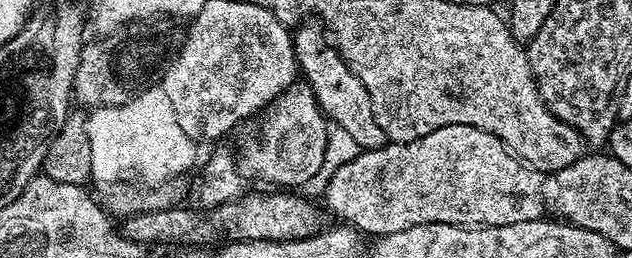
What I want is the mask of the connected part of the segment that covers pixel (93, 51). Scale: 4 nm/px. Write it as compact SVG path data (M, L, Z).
M155 17L131 22L116 33L96 36L93 42L92 39L85 41L80 49L78 72L72 81L75 101L87 108L128 105L143 90L151 90L163 83L164 73L179 54L185 37L185 27L179 21Z

